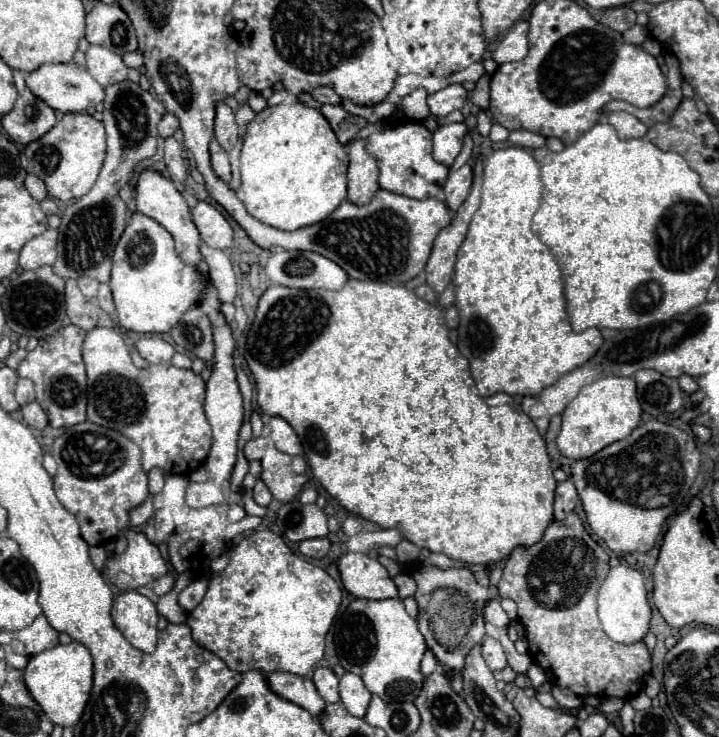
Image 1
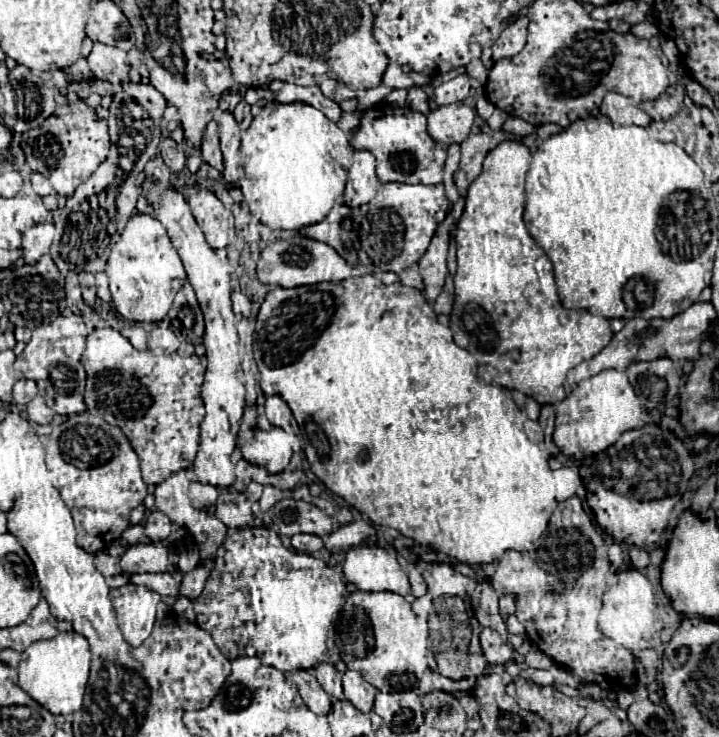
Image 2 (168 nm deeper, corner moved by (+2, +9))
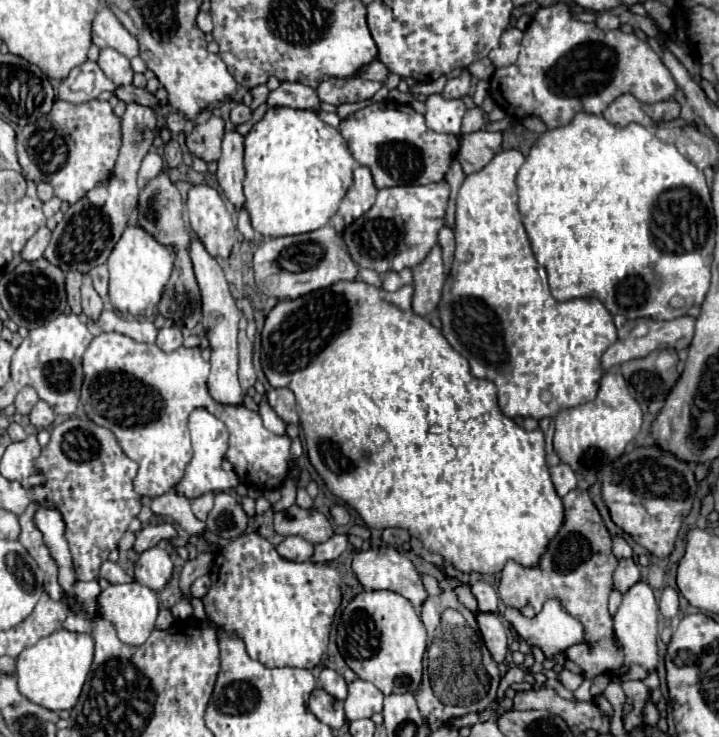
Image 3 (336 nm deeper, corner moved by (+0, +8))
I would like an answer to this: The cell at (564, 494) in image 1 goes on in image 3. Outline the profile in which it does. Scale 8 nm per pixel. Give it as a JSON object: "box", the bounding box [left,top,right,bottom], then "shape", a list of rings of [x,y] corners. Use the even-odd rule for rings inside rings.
{"box":[550,462,576,498],"shape":[[[560,462],[558,466],[552,466],[550,468],[550,476],[552,476],[554,488],[556,488],[560,498],[576,488],[576,474],[574,474],[574,470],[568,464]]]}

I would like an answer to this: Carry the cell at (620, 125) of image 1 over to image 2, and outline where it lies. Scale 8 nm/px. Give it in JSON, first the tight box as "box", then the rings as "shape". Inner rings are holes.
{"box":[602,91,652,127],"shape":[[[608,91],[604,95],[602,103],[604,103],[604,115],[610,117],[610,121],[614,121],[614,125],[648,127],[652,123],[648,113],[644,113],[636,103],[632,103],[628,97],[624,97],[616,91]]]}

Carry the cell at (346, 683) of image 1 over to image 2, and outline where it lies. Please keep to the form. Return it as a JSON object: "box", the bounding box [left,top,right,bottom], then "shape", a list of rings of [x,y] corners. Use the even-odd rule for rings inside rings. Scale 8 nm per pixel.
{"box":[344,669,376,713],"shape":[[[348,669],[344,673],[344,697],[362,713],[370,713],[374,707],[376,689],[364,681],[356,671]]]}

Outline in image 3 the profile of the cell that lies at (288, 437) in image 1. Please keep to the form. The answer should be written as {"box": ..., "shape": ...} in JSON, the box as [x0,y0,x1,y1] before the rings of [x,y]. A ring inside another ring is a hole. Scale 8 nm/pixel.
{"box":[268,388,298,424],"shape":[[[270,388],[268,390],[268,404],[284,420],[284,424],[298,424],[294,394],[288,388]]]}

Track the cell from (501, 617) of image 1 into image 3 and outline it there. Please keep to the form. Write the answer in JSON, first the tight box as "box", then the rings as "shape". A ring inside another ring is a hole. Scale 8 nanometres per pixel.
{"box":[472,582,498,612],"shape":[[[476,582],[472,586],[472,592],[478,596],[478,606],[482,612],[496,612],[498,610],[498,598],[494,598],[494,588],[488,582]]]}

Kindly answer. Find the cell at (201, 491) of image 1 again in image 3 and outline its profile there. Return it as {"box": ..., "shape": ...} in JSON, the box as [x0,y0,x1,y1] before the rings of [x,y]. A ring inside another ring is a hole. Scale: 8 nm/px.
{"box":[192,492,214,520],"shape":[[[212,492],[202,494],[202,496],[198,496],[198,498],[192,500],[192,512],[194,512],[200,520],[206,520],[208,512],[212,510],[212,506],[214,506],[214,494],[212,494]]]}

